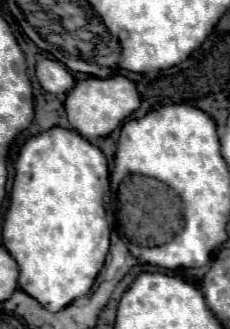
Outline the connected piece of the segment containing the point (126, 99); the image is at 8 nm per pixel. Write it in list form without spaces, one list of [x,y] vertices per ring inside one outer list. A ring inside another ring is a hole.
[[[122,75],[106,79],[88,77],[74,85],[74,89],[66,97],[64,107],[72,129],[78,131],[84,139],[92,141],[96,137],[110,135],[126,117],[130,117],[140,107],[140,95],[136,91],[136,85]]]

